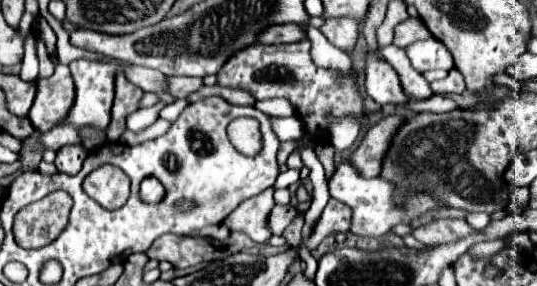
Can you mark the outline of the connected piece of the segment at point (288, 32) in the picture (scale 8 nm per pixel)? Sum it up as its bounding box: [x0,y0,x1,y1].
[261,26,305,44]

